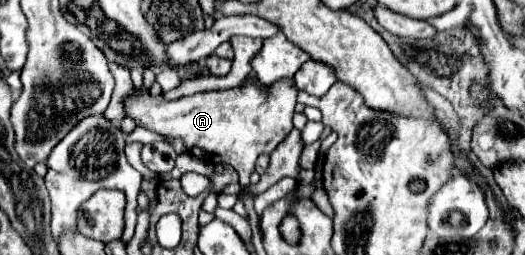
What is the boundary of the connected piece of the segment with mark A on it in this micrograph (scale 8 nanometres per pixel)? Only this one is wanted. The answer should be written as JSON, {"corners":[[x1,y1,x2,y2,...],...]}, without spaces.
{"corners":[[278,81,276,85,270,85,268,93,258,91,258,87,254,87,254,85,246,85,242,89,204,91,204,93,196,93,196,95,182,97,176,101,164,101,160,95,152,97,148,93,148,89,136,89,134,95,126,99,126,115,134,117,138,125,142,125,150,131,162,133,162,135,182,139,186,149,202,161,232,165,238,171,239,183,242,187,246,187,250,183,248,177,254,171,254,163,256,163,258,155,270,153,272,149,276,149,276,145,280,141,284,141,284,137,292,131,294,107,296,107,296,89,292,87,292,81]]}

